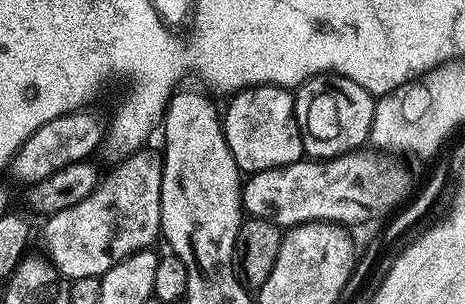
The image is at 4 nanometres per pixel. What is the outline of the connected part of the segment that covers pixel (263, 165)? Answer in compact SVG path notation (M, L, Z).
M271 85L246 87L229 99L232 100L228 103L228 112L225 115L223 112L222 126L230 153L241 172L255 173L301 162L306 140L296 124L296 100L289 88Z

